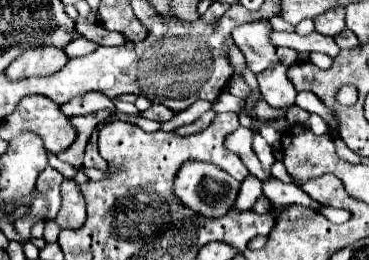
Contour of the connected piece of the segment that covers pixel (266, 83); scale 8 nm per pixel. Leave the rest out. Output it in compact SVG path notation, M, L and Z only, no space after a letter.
M298 52L298 60L292 64L278 64L272 66L268 70L264 70L262 74L258 74L258 84L260 84L260 92L262 98L272 106L272 108L288 108L294 104L296 98L296 90L294 84L286 78L286 70L298 62L302 62L306 56L306 60L310 60L310 52Z

